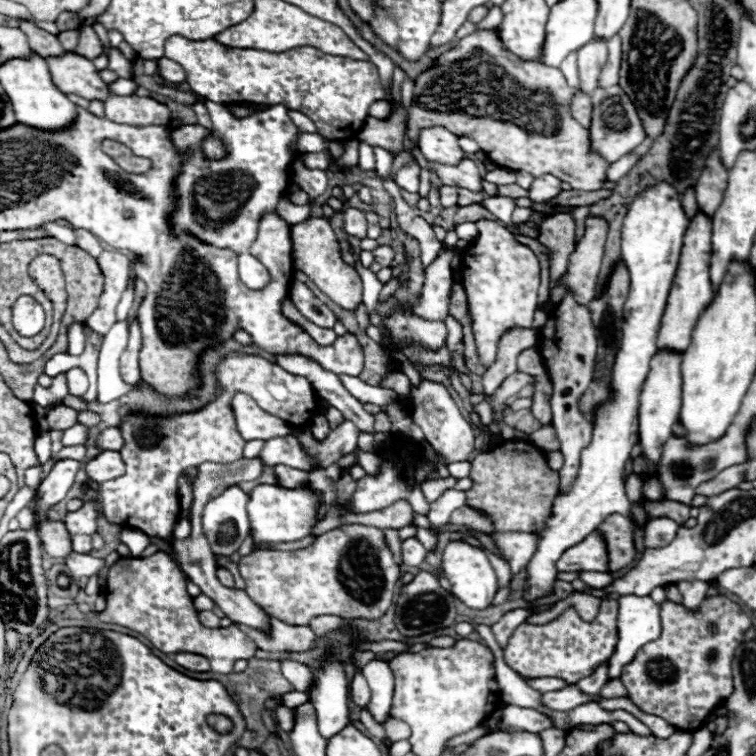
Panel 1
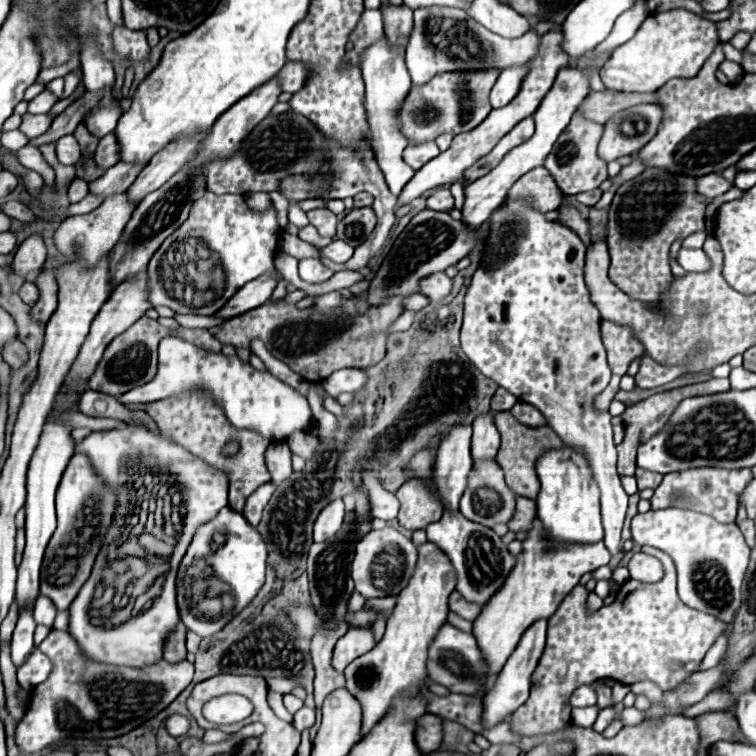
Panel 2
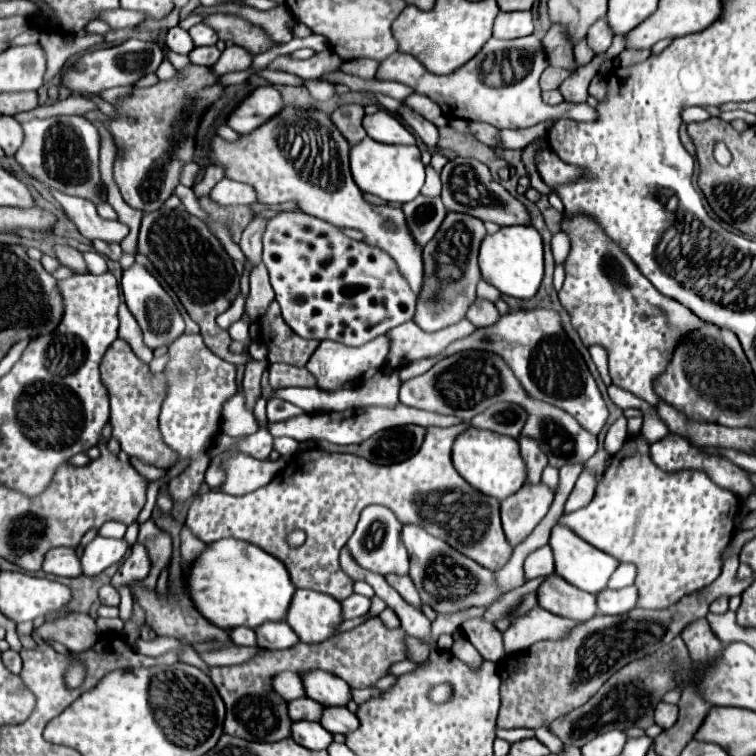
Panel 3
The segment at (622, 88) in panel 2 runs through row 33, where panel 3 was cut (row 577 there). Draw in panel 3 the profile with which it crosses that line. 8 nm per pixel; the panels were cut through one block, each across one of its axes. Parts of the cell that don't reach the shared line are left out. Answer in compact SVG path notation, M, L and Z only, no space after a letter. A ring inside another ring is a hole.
M632 436L626 440L626 444L622 446L620 452L616 452L612 456L612 462L608 466L608 470L604 472L604 478L602 482L598 484L596 488L596 496L594 500L586 506L586 508L580 508L576 512L570 512L570 514L562 514L558 524L570 528L574 534L578 534L582 540L586 540L588 544L600 548L602 552L608 552L612 554L616 560L620 562L634 562L636 568L638 568L638 576L636 576L636 588L640 592L640 600L638 600L638 606L640 608L650 608L650 610L658 610L658 608L668 608L670 604L678 602L684 594L690 594L694 590L700 590L708 584L712 584L718 576L720 576L720 568L722 568L722 562L720 562L720 554L722 550L728 546L728 542L732 540L732 534L734 534L734 516L736 516L736 510L738 510L738 498L730 492L730 490L724 490L720 486L716 486L704 472L698 472L698 470L682 470L682 472L664 472L660 470L652 460L650 460L650 452L648 452L648 442L642 438L642 436Z

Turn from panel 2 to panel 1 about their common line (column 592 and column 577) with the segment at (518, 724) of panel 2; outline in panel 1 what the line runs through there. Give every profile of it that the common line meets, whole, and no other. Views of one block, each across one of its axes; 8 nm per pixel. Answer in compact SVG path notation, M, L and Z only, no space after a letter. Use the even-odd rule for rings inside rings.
M604 600L598 616L592 622L582 620L574 608L568 608L556 620L544 626L520 624L504 650L504 660L520 676L564 678L566 682L576 684L578 680L590 676L590 672L594 672L600 664L608 662L616 652L616 618L618 602Z

